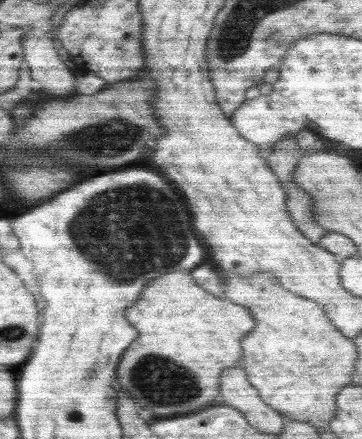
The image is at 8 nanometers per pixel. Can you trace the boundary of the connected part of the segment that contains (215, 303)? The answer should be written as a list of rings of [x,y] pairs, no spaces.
[[[188,272],[164,274],[152,280],[140,294],[134,306],[126,308],[126,320],[138,330],[138,338],[122,352],[118,362],[118,386],[128,390],[134,398],[140,398],[142,408],[152,410],[156,418],[178,416],[186,412],[210,406],[218,396],[218,376],[224,368],[234,366],[242,358],[240,338],[254,328],[250,312],[238,304],[220,300],[200,288]]]

